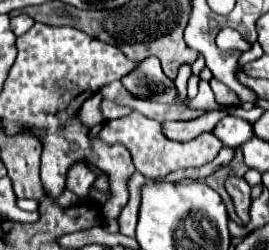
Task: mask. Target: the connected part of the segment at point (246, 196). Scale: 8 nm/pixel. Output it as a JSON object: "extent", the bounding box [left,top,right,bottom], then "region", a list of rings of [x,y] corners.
{"extent":[224,176,250,224],"region":[[[230,176],[224,182],[224,186],[226,186],[226,192],[230,194],[230,198],[234,202],[238,218],[246,224],[250,220],[250,214],[248,214],[248,208],[250,208],[250,186],[248,186],[248,182],[244,178]]]}

